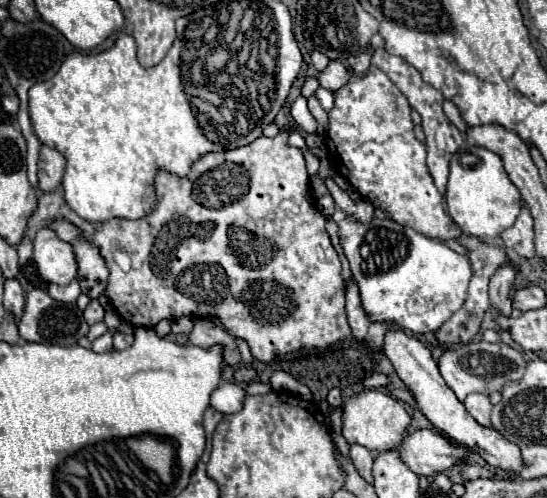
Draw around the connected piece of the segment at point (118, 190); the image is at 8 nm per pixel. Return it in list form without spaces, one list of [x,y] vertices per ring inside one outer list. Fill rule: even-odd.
[[[180,18],[176,20],[176,28],[178,28],[178,36],[170,48],[170,52],[166,54],[166,58],[154,66],[154,68],[142,68],[138,58],[136,58],[136,42],[132,36],[128,34],[122,34],[116,42],[114,48],[102,52],[102,54],[80,54],[80,52],[72,52],[70,56],[66,56],[64,64],[60,66],[58,74],[54,78],[50,78],[50,82],[38,82],[38,86],[32,86],[28,92],[28,106],[29,115],[32,123],[32,128],[38,136],[38,140],[48,146],[48,148],[54,148],[58,152],[62,152],[68,160],[68,166],[66,166],[66,174],[64,174],[64,182],[62,182],[62,188],[64,188],[64,198],[68,202],[68,206],[80,216],[84,218],[86,222],[90,224],[102,224],[110,218],[128,218],[128,220],[138,220],[138,218],[144,218],[146,214],[152,212],[152,208],[156,206],[156,188],[154,188],[154,178],[158,174],[158,170],[164,170],[164,172],[170,172],[174,176],[188,176],[190,174],[190,168],[192,164],[202,158],[204,154],[210,154],[210,152],[220,152],[220,150],[230,150],[230,148],[238,148],[234,138],[236,134],[232,132],[232,126],[236,124],[236,118],[234,122],[226,122],[226,116],[222,116],[220,122],[210,122],[208,120],[204,122],[204,116],[198,116],[198,112],[194,112],[192,104],[190,104],[190,98],[188,98],[188,92],[184,90],[184,80],[182,80],[182,50],[184,50],[184,40],[188,40],[188,20],[186,18]]]

